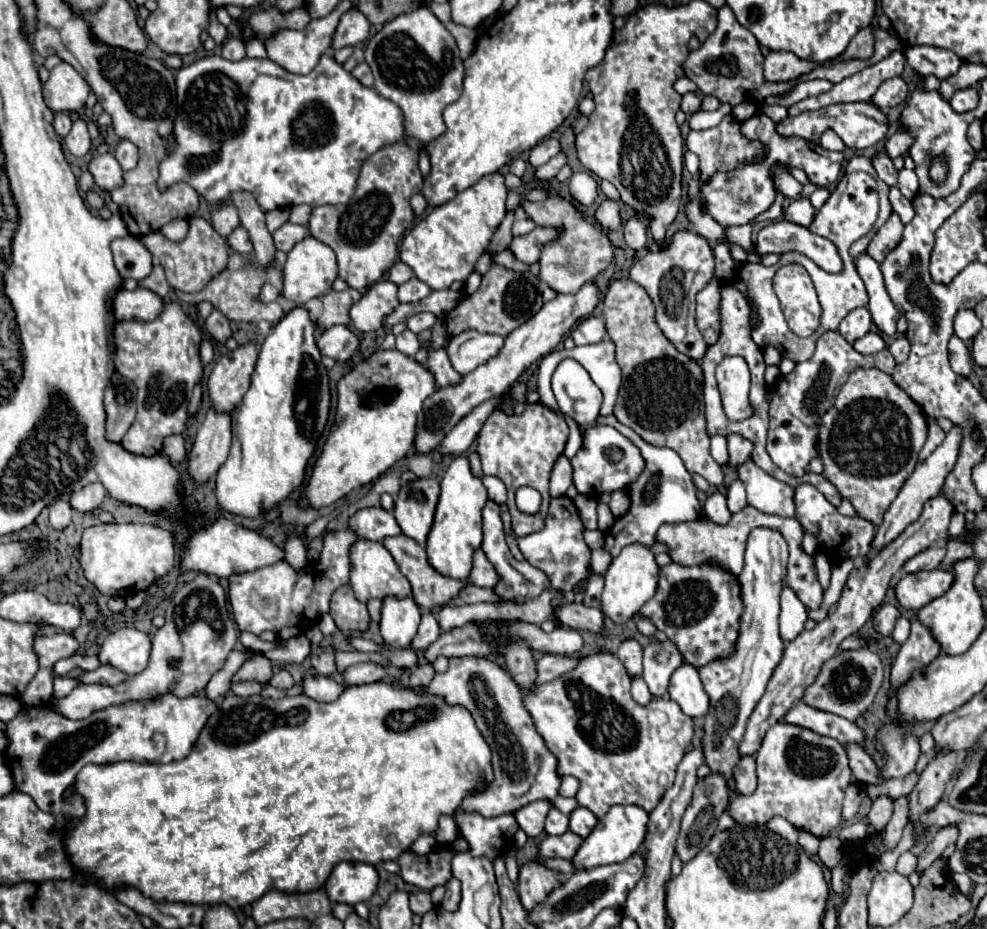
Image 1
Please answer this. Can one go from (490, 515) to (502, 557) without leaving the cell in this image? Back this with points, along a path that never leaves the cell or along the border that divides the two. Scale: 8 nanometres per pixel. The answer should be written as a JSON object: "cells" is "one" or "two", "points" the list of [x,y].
{"cells":"one","points":[[493,550]]}

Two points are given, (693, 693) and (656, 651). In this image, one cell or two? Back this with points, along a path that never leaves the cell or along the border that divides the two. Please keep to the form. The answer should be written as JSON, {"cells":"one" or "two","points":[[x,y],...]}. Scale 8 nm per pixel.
{"cells":"two","points":[[667,697],[671,675],[673,675],[673,673],[683,663]]}

